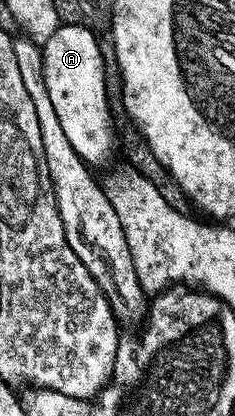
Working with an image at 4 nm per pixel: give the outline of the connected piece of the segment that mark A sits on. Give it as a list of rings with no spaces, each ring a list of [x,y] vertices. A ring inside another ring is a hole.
[[[60,23],[58,30],[41,49],[45,87],[70,145],[88,166],[96,166],[109,159],[111,143],[116,143],[117,136],[107,101],[101,50],[91,29],[83,24]]]

